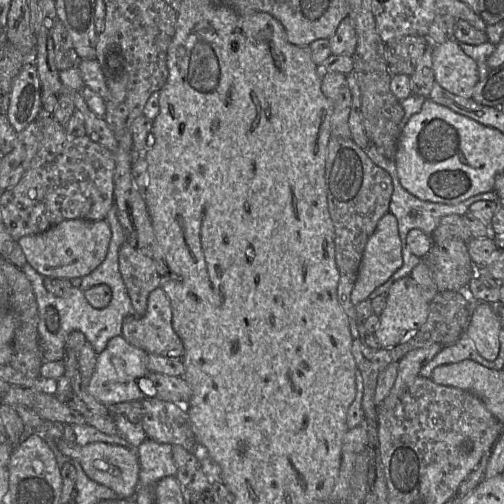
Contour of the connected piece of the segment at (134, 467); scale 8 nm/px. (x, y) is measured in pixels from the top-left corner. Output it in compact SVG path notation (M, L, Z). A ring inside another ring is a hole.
M66 440L56 441L58 451L71 461L78 461L86 475L93 481L113 490L118 498L134 498L138 482L140 463L137 452L119 445L94 442L85 446L70 443Z

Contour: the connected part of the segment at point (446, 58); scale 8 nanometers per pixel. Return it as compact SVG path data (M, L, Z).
M450 39L432 47L432 70L435 82L443 89L466 99L472 98L478 67L464 54L459 42Z

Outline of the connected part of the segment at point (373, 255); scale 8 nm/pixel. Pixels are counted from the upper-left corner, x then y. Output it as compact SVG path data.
M388 212L377 223L368 239L351 292L356 306L383 285L403 264L401 240L396 217Z

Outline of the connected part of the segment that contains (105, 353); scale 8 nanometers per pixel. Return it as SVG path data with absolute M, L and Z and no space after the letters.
M122 335L113 337L97 356L94 372L87 383L88 393L106 406L141 401L145 396L140 389L139 379L149 373L147 359L147 352L128 343Z

